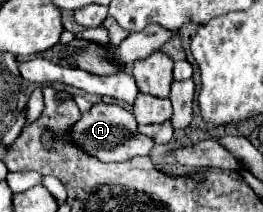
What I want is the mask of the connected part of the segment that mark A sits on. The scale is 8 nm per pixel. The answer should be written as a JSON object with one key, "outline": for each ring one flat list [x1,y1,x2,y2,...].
{"outline":[[94,104,88,112,82,112,82,118,68,130,68,138,86,154,98,158,100,162,126,162,134,156,148,156,154,148,154,142,138,132,134,114,124,110,118,104]]}

